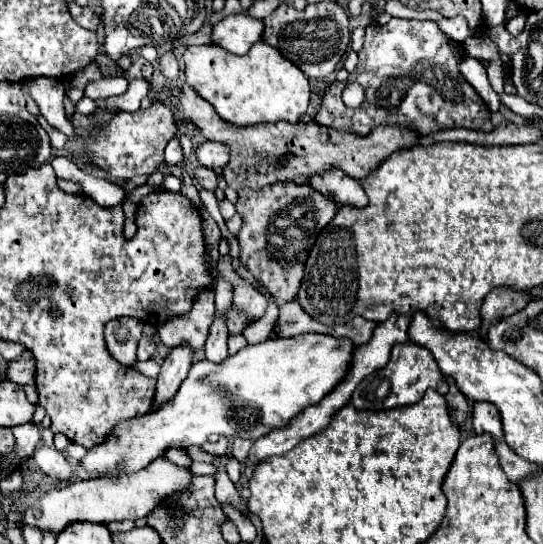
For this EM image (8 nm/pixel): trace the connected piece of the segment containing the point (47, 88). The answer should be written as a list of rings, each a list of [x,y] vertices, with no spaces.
[[[36,78],[30,82],[30,96],[40,108],[40,114],[60,132],[70,139],[77,134],[72,123],[64,116],[64,84],[60,80],[48,80],[48,78]]]

